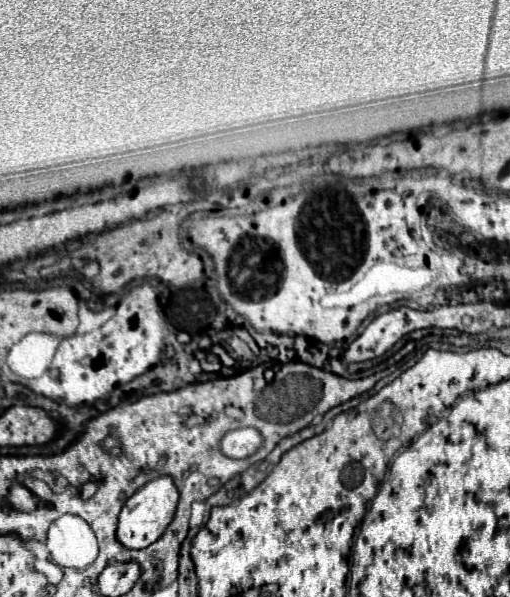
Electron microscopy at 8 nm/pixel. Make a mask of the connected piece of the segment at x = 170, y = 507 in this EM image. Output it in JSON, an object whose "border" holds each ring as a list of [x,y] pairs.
{"border":[[[157,477],[157,479],[149,481],[147,485],[143,485],[135,495],[131,495],[125,501],[125,505],[121,509],[117,531],[115,531],[115,537],[119,539],[119,543],[127,549],[145,549],[151,543],[155,543],[163,535],[167,525],[171,523],[171,519],[175,515],[177,499],[179,499],[179,493],[177,493],[171,477]]]}

